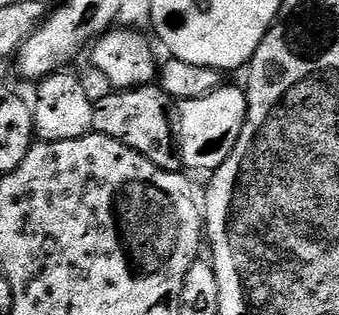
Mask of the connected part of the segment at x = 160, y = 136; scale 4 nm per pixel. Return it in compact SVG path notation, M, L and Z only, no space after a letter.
M158 84L136 85L133 89L122 91L107 91L104 97L96 96L94 98L95 106L93 107L93 130L101 135L109 135L109 139L117 139L125 143L133 151L145 155L149 163L153 163L158 169L164 169L170 173L178 173L183 169L183 161L179 158L179 147L175 135L175 126L173 124L173 109L169 104L169 98Z

